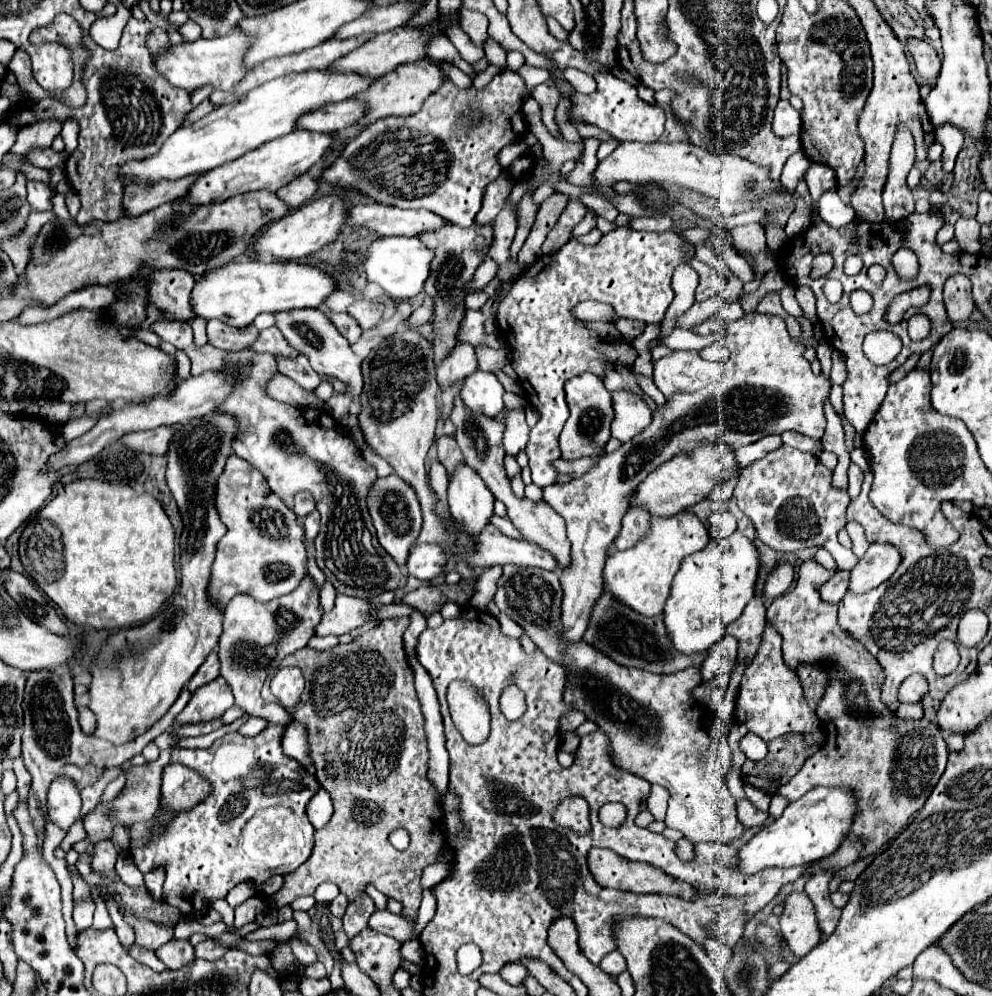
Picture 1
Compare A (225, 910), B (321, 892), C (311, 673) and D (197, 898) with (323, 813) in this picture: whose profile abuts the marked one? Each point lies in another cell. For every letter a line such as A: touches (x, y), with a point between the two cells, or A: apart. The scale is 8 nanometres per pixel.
A: apart
B: apart
C: touches (332, 804)
D: touches (306, 811)

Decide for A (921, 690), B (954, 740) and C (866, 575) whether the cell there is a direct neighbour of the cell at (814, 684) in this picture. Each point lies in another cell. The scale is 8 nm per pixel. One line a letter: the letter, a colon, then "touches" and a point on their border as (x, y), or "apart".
A: apart
B: apart
C: apart

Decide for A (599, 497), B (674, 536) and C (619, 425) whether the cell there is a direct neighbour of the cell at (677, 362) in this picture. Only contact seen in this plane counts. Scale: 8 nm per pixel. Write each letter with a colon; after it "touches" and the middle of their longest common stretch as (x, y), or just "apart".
A: touches (682, 393)
B: apart
C: apart

